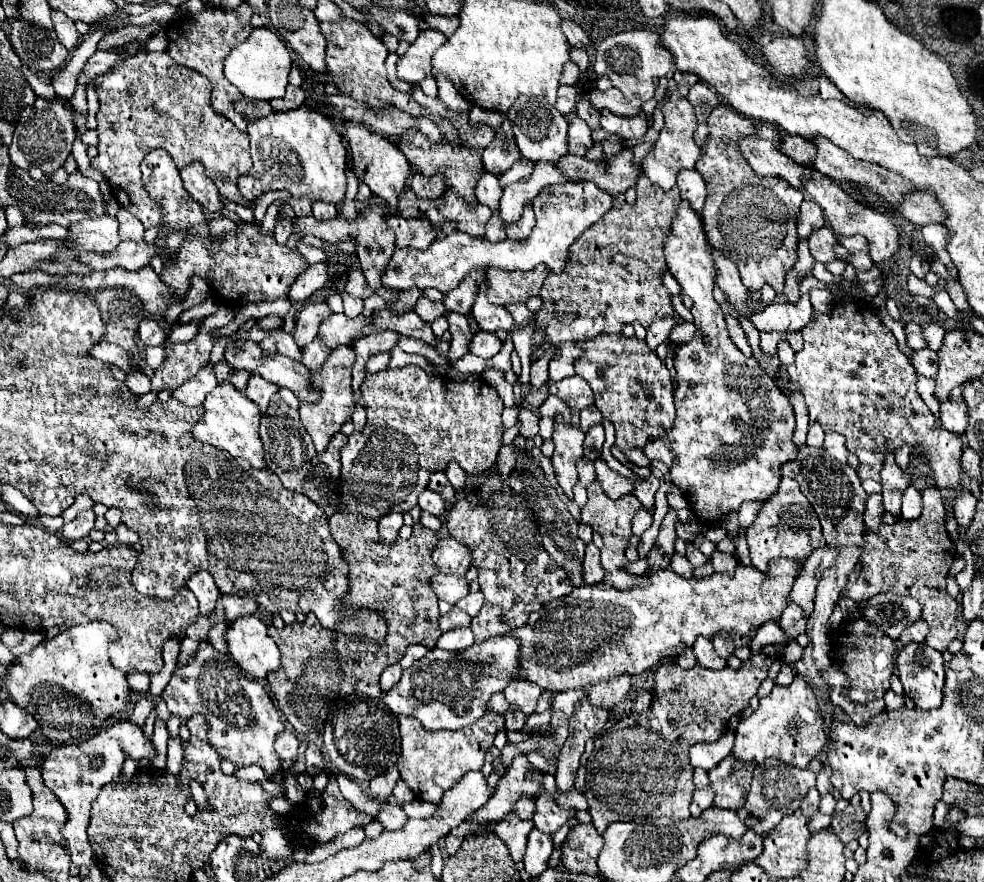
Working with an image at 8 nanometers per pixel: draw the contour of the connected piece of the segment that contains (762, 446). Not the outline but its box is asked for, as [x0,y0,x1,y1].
[644,202,798,524]

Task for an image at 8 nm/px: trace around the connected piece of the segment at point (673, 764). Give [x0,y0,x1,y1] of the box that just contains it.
[584,646,778,834]

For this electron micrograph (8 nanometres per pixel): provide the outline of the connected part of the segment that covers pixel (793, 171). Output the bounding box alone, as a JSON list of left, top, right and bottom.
[740,124,810,190]

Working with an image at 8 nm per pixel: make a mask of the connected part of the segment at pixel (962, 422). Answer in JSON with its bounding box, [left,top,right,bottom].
[940,388,968,434]

